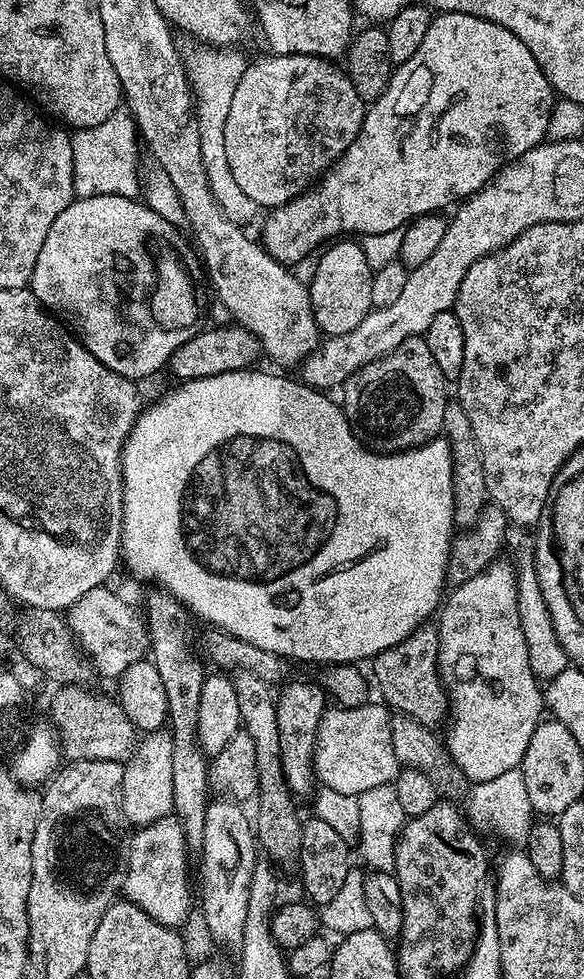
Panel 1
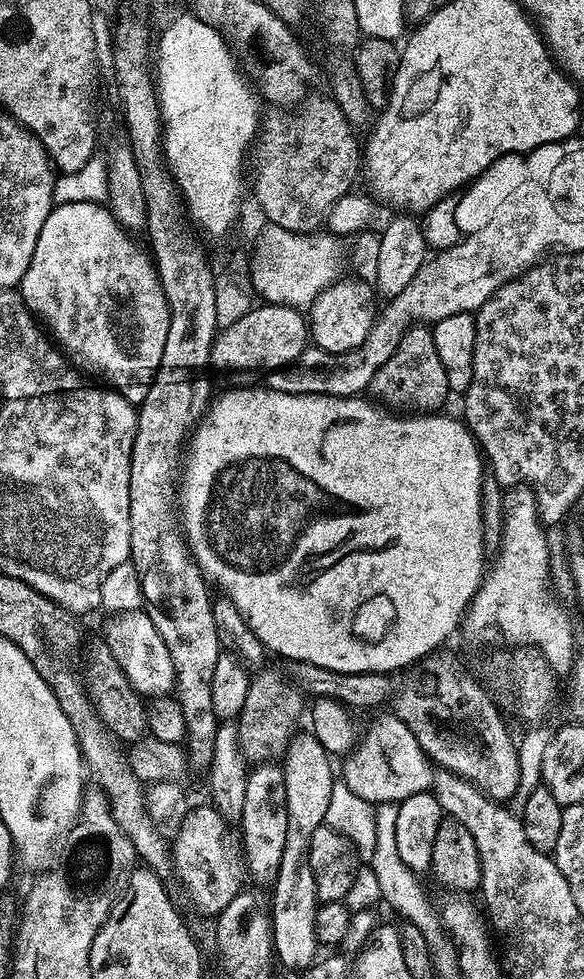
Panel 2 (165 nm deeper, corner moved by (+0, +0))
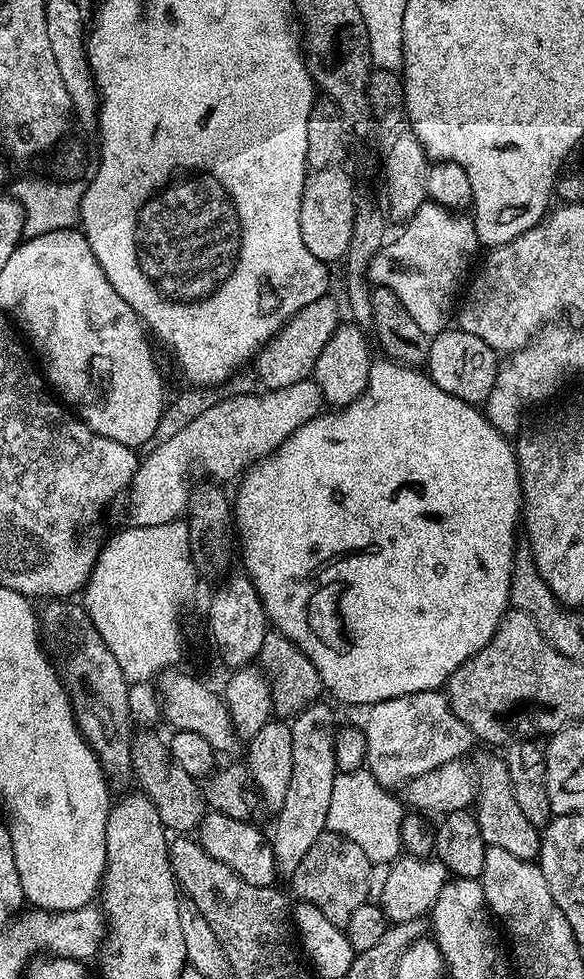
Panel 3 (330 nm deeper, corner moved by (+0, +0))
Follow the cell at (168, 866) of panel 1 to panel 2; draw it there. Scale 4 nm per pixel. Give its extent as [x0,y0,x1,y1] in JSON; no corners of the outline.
[172,802,246,918]

